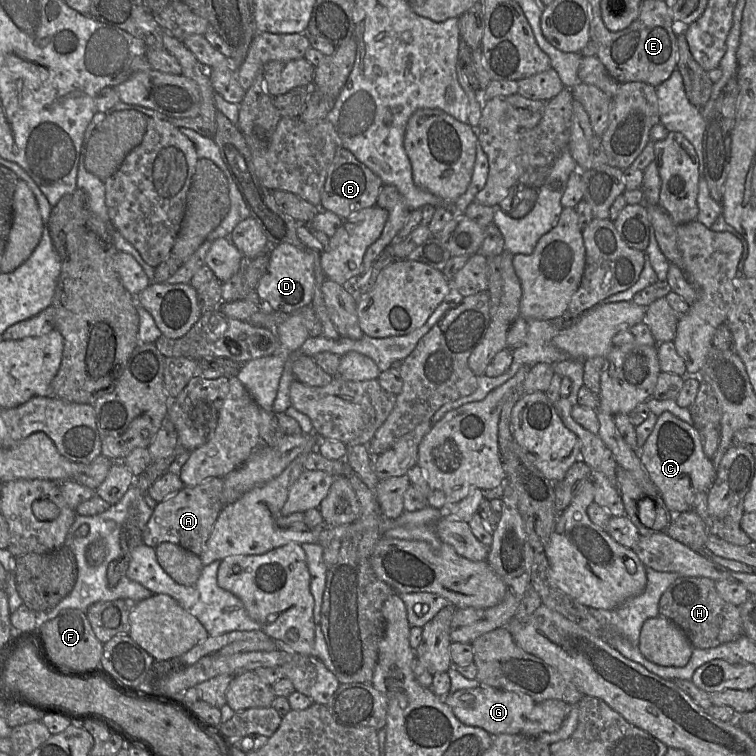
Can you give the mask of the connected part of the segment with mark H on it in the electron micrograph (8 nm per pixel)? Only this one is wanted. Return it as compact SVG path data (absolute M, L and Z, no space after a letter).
M679 577L663 593L659 600L659 615L671 620L688 637L693 648L715 648L744 635L740 609L723 600L716 591L715 581L705 577Z

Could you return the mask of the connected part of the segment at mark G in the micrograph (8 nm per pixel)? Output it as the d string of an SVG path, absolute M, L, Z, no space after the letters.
M481 684L475 688L448 693L442 699L461 723L482 728L491 736L521 734L538 737L543 732L555 732L561 727L571 708L571 705L561 700L536 701L524 693L496 689Z

